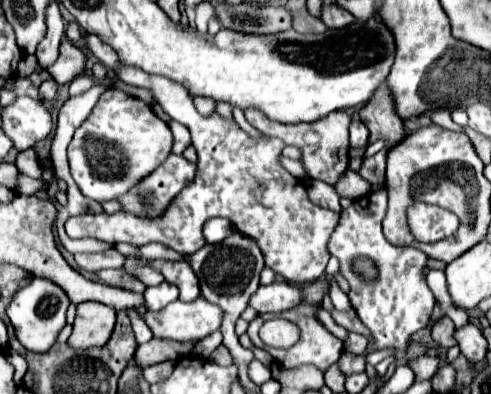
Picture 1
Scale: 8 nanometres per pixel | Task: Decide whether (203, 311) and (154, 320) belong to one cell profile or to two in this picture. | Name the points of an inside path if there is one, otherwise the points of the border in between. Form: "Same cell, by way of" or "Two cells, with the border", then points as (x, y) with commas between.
Same cell, by way of (157, 328)

